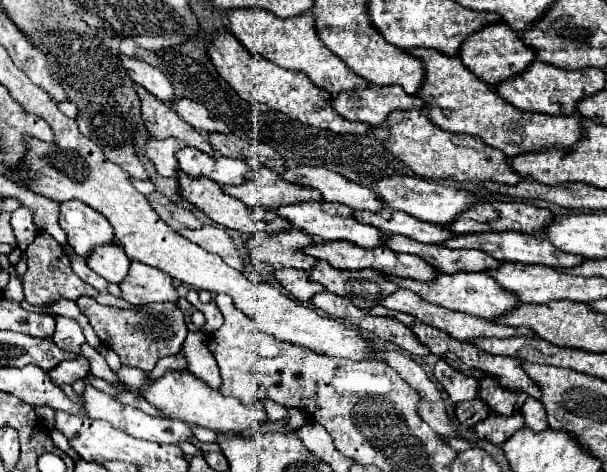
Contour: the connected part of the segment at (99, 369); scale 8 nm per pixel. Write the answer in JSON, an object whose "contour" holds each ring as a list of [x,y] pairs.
{"contour":[[[83,344],[83,346],[81,346],[81,354],[89,360],[89,364],[91,364],[91,374],[93,374],[93,376],[103,378],[105,382],[113,384],[113,386],[119,388],[119,390],[129,390],[129,392],[133,392],[133,394],[137,394],[137,396],[143,396],[143,388],[127,388],[125,384],[121,384],[119,378],[117,378],[117,374],[107,366],[105,358],[103,358],[97,350],[93,350],[89,344]]]}

